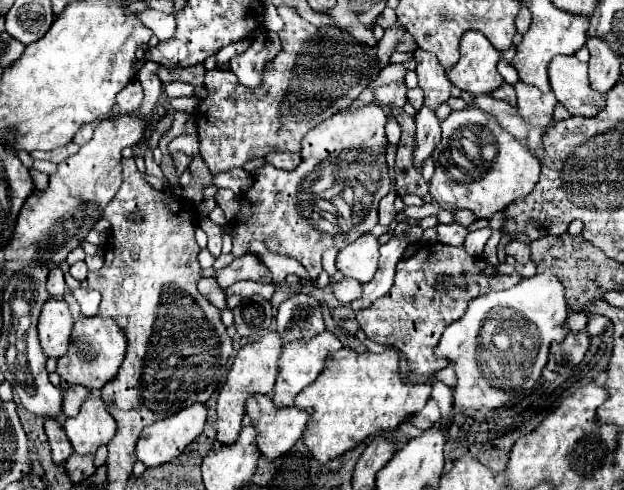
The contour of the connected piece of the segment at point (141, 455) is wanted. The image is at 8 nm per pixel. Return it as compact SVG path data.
M193 403L191 407L185 407L183 411L145 427L139 441L137 441L137 459L143 461L147 467L157 467L157 465L163 465L167 461L177 459L185 451L185 447L189 443L193 443L203 433L205 421L207 421L205 405L203 403L201 405Z

